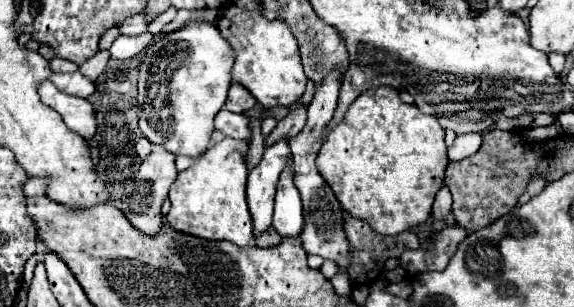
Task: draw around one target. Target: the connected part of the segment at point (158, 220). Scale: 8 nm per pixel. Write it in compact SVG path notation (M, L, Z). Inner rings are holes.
M152 146L152 154L142 162L138 176L124 188L124 196L120 200L120 210L124 212L128 222L146 236L156 236L164 230L166 220L164 220L160 208L162 208L162 202L168 198L168 190L170 190L172 182L178 176L174 158L176 156L172 156L170 152L164 152L164 148Z

